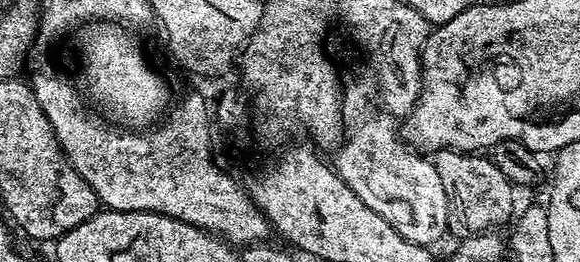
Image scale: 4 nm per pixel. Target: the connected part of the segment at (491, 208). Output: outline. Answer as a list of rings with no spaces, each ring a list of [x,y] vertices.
[[[439,150],[433,155],[432,161],[440,176],[440,184],[444,184],[444,196],[448,200],[446,224],[449,233],[455,234],[455,239],[489,231],[493,222],[502,222],[515,213],[516,187],[489,157],[478,152]]]

